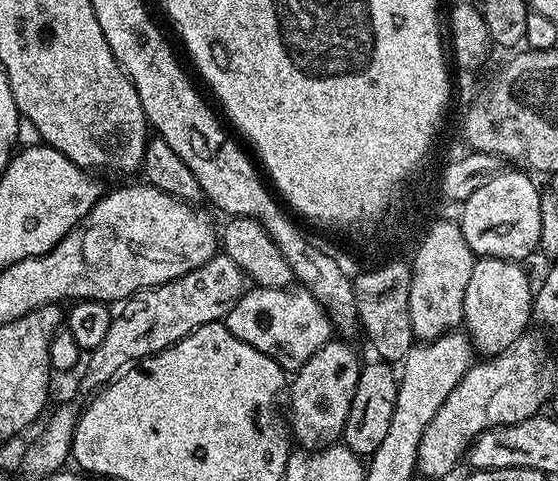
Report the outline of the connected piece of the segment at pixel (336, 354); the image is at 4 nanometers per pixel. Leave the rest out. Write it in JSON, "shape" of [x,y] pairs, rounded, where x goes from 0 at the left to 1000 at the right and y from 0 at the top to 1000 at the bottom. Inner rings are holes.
{"shape":[[[595,707],[582,713],[538,769],[527,771],[523,790],[518,794],[518,819],[522,811],[522,877],[518,875],[518,902],[529,911],[541,933],[556,940],[559,936],[579,936],[586,927],[599,927],[613,913],[618,873],[625,865],[625,840],[633,832],[633,815],[640,807],[640,790],[647,767],[643,736],[629,721],[631,713],[622,707]]]}

